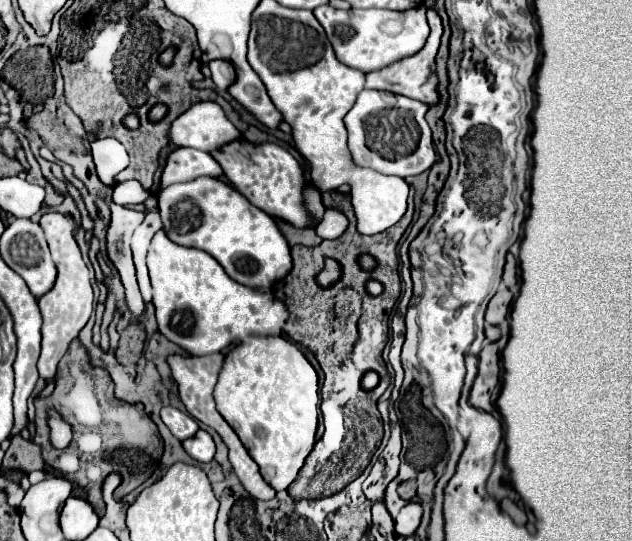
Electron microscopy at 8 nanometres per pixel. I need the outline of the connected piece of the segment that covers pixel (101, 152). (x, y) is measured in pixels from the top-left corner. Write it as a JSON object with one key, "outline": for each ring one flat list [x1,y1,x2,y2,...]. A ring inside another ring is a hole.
{"outline":[[114,138,94,140,90,144,99,179,107,186,116,184,115,177,129,165,126,148]]}

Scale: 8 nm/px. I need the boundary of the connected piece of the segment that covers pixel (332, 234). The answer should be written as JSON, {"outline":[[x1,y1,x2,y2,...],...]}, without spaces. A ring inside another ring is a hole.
{"outline":[[326,208,324,218,314,230,322,240,334,240,334,238,340,238,346,232,346,228,348,228,348,218,340,210]]}

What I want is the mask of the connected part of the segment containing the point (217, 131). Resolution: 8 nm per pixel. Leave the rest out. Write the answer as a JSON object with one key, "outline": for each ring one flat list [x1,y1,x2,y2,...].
{"outline":[[211,101,198,102,178,116,170,126,170,144,212,152,241,137,223,109]]}

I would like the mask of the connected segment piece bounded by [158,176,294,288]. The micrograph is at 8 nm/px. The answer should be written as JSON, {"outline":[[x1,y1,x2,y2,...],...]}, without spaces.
{"outline":[[196,178,192,182,182,182,182,184,170,184,158,194,158,206,160,206,160,216,164,224,164,232,168,238,180,246,190,246,208,252,214,256,222,268,228,272,228,276,244,286,250,288,270,288,276,280,282,280,290,270,292,270,292,254,290,254,290,244,278,230,278,224,274,218,270,218,266,212,250,204,236,188,228,186,226,182,218,178]]}

